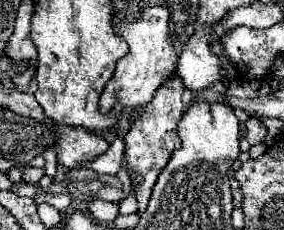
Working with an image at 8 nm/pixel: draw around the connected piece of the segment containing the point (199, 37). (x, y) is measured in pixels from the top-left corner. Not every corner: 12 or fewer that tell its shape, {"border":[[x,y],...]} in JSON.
{"border":[[212,26],[198,28],[178,60],[176,76],[190,92],[224,78],[210,52]]}

